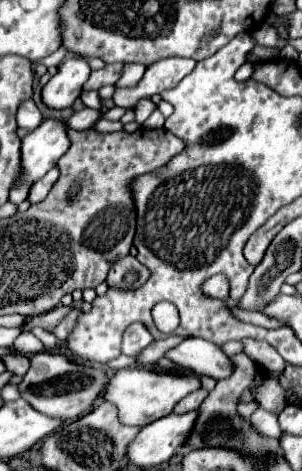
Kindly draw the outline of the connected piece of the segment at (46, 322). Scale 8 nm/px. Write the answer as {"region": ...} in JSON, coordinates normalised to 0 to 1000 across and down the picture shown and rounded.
{"region":[[[185,650],[172,662],[139,667],[139,671],[113,671],[96,684],[79,686],[76,705],[99,705],[113,694],[136,694],[149,703],[172,707],[179,692],[199,684],[199,675],[225,662],[232,654],[219,650]]]}

